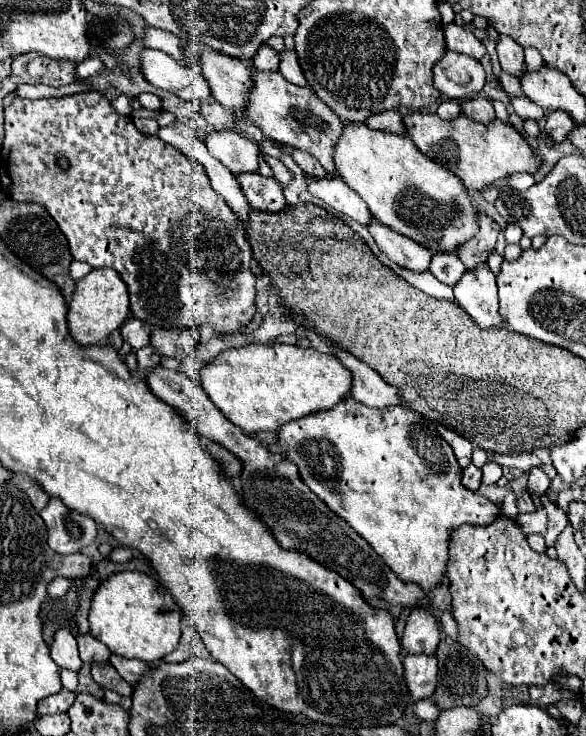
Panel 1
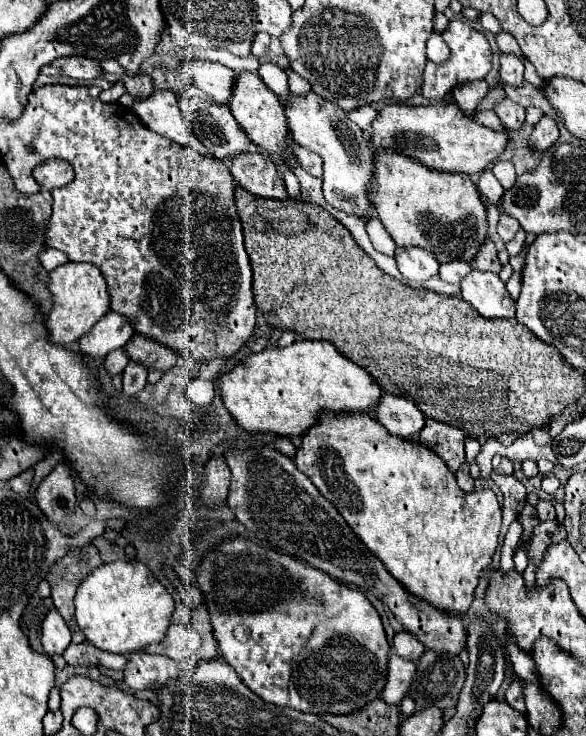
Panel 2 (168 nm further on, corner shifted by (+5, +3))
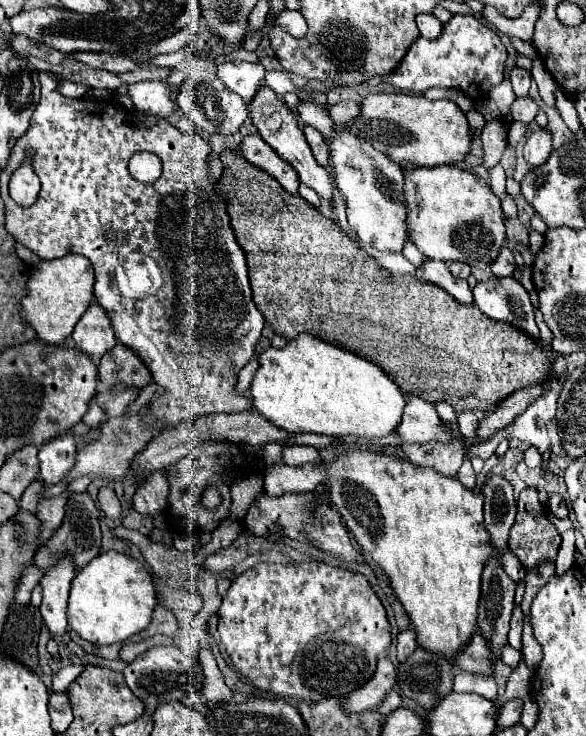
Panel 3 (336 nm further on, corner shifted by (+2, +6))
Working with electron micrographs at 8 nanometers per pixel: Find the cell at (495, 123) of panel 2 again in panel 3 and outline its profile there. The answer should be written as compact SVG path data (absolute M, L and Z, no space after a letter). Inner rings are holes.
M512 121L508 125L507 142L508 145L516 148L518 144L524 139L527 131L527 126L518 121Z

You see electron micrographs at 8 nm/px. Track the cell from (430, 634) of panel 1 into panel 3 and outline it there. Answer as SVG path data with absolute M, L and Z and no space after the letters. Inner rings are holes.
M405 630L399 632L397 636L397 660L405 662L405 658L409 658L409 654L413 654L417 650L417 642L415 642L415 634L413 630Z

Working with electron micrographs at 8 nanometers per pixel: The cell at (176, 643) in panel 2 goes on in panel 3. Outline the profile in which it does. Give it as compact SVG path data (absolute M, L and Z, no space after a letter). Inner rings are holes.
M161 604L155 606L153 610L153 622L149 628L145 628L139 636L146 640L155 634L167 634L167 636L177 636L179 634L179 620L173 616L173 612Z

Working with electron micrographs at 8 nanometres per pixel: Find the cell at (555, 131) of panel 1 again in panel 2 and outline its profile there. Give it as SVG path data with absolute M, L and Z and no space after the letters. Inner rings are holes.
M544 115L536 125L534 131L530 135L528 145L530 147L538 147L540 151L546 151L548 147L552 147L558 141L558 123L554 117Z

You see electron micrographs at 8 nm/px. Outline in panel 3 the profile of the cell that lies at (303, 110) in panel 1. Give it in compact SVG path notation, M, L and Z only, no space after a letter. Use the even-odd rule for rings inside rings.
M341 124L335 126L337 136L329 142L335 166L335 184L347 204L349 226L357 232L359 240L381 252L401 252L409 240L407 204L403 192L403 168L375 150L365 140L349 134Z

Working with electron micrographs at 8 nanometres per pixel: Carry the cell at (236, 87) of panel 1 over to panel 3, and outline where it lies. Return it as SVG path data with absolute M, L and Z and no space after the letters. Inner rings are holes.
M263 86L257 92L257 96L253 98L253 102L249 104L249 118L257 126L261 138L265 142L269 142L269 146L299 172L299 180L303 184L307 184L309 188L313 188L327 204L331 204L331 200L333 200L331 174L323 166L317 166L317 162L315 162L315 158L313 158L313 154L309 150L309 144L305 142L305 136L303 136L303 132L301 132L301 128L297 124L297 116L285 106L285 102L281 98L277 98L277 94L269 86Z

